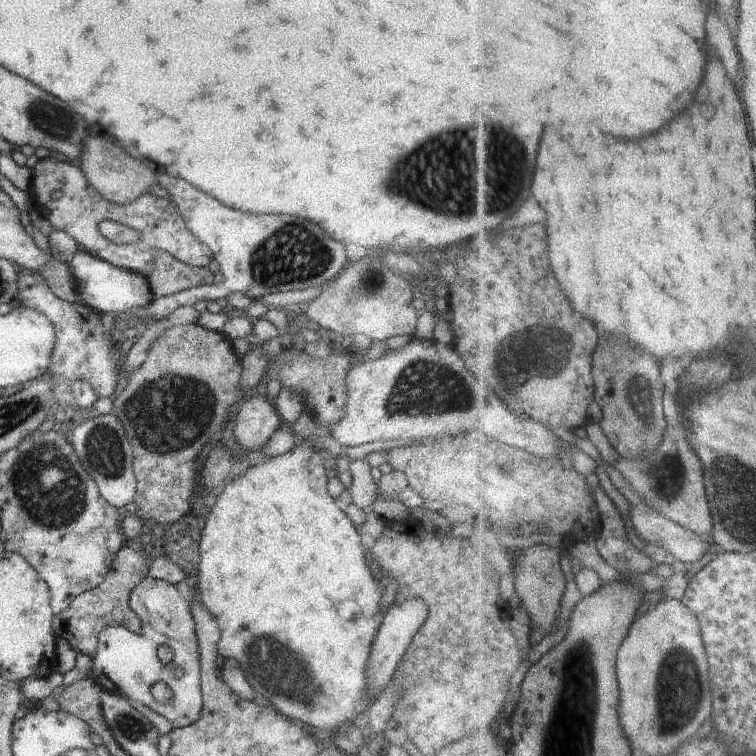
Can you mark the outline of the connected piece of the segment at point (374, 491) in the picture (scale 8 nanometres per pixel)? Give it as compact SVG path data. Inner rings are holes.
M352 460L348 469L352 476L352 484L348 489L353 500L353 505L360 510L370 511L372 503L379 497L379 486L374 480L373 470L367 461Z

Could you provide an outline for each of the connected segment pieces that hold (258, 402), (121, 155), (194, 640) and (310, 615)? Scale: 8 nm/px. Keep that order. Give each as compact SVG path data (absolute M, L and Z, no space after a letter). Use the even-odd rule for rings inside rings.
M262 392L244 400L233 429L233 438L246 452L258 453L283 426L272 400Z
M86 136L82 140L82 156L80 156L82 172L86 180L110 202L116 204L128 204L134 202L138 196L153 192L152 187L160 185L156 180L154 171L157 169L145 161L133 158L126 151L110 140L101 136Z
M144 576L129 594L129 606L137 616L137 627L133 629L124 626L108 626L99 634L98 650L93 658L92 679L102 690L126 697L129 701L136 700L156 714L166 718L174 729L194 724L201 715L203 707L201 681L201 664L199 661L198 637L195 622L190 612L189 602L178 591L174 584L164 580ZM160 646L168 646L174 658L167 664L162 664L158 658Z
M296 440L294 448L284 454L270 457L264 462L249 466L243 476L237 476L230 483L222 486L212 496L210 516L206 520L206 530L202 529L199 542L199 591L200 600L206 610L214 616L220 628L220 640L217 651L224 659L238 660L244 678L252 686L256 694L266 698L269 706L278 710L284 717L291 720L301 720L309 726L330 730L334 735L343 734L339 728L351 724L354 716L366 714L370 708L368 698L368 678L366 678L366 664L370 658L372 642L376 638L378 626L385 620L380 614L380 598L385 591L385 581L380 584L372 570L368 567L367 556L362 551L360 529L350 522L344 511L337 505L327 490L328 477L325 469L329 464L323 453L316 449L312 440Z

